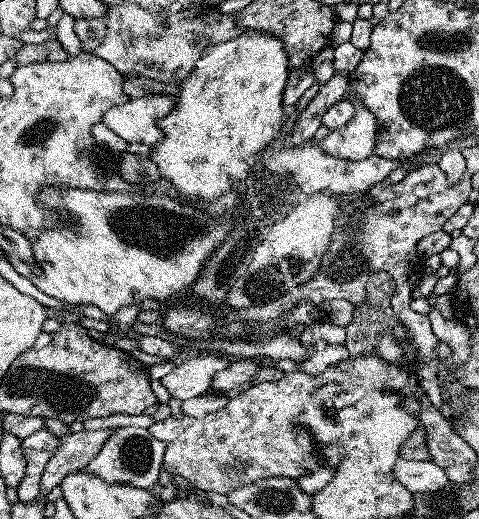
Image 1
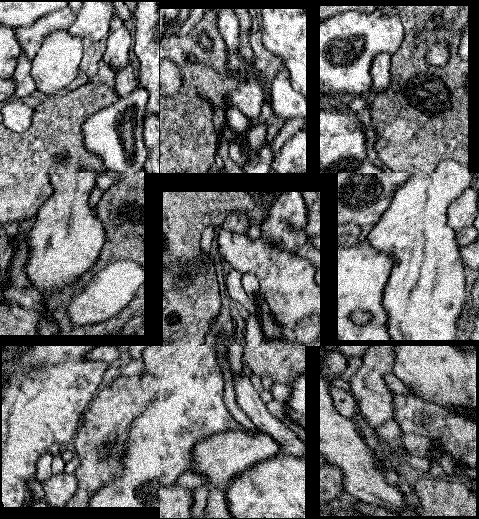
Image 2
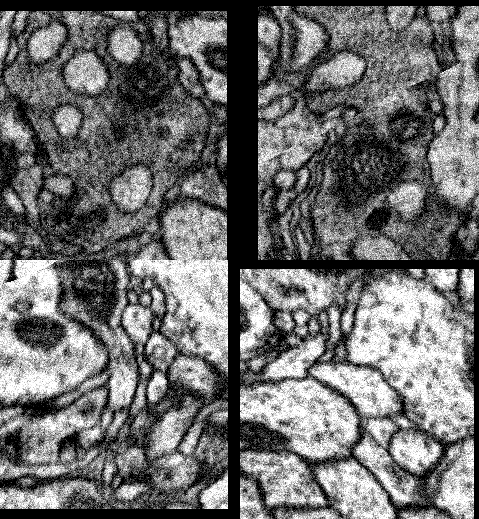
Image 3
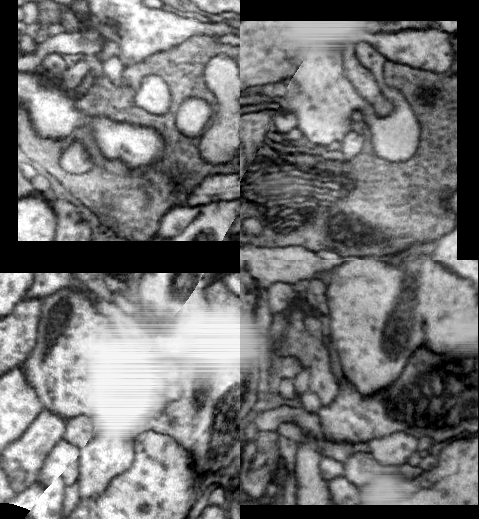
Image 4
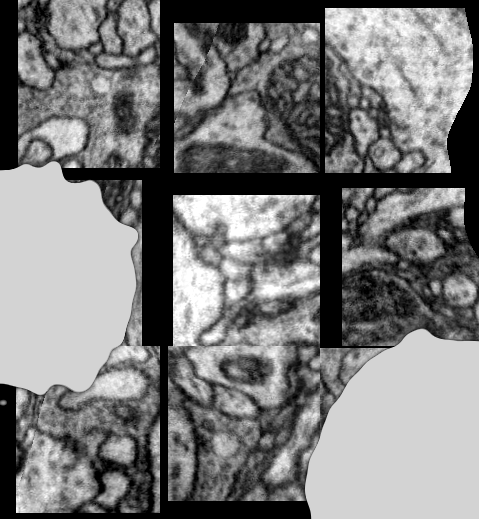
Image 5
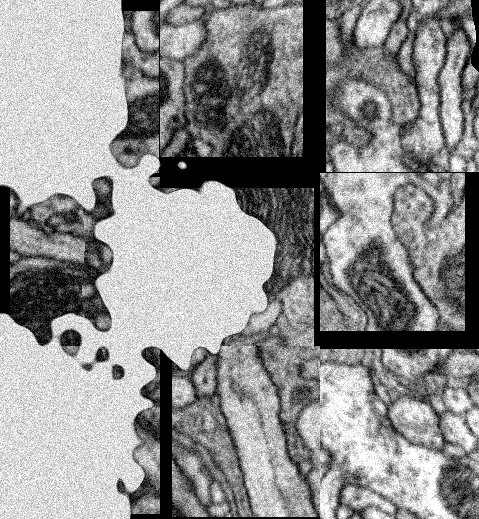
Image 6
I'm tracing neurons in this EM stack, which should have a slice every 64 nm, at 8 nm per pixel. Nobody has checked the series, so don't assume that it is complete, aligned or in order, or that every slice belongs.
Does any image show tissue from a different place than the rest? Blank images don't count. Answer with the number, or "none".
1

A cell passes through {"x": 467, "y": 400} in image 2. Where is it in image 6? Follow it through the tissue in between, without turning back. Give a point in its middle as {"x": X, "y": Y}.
{"x": 135, "y": 145}

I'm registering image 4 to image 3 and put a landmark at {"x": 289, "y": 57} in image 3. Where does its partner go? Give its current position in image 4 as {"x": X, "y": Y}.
{"x": 409, "y": 83}

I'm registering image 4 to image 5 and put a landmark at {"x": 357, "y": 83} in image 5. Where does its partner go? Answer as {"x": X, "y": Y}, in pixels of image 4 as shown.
{"x": 447, "y": 448}

